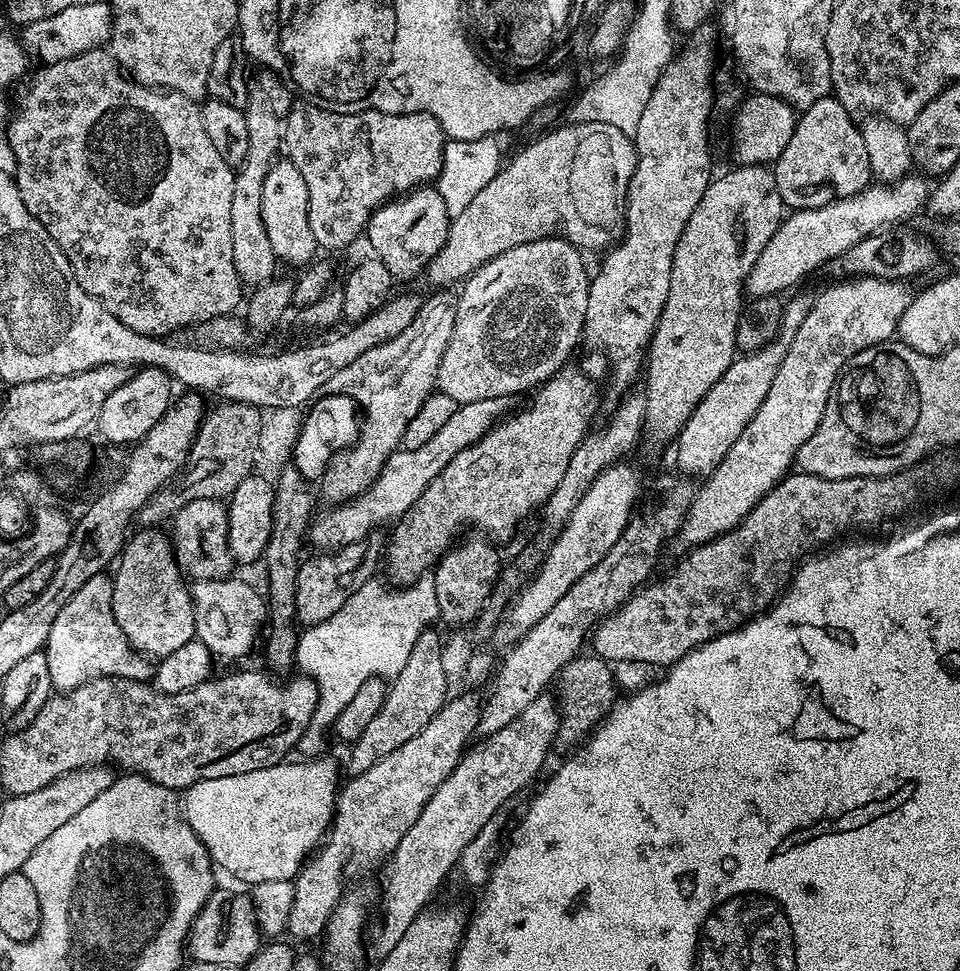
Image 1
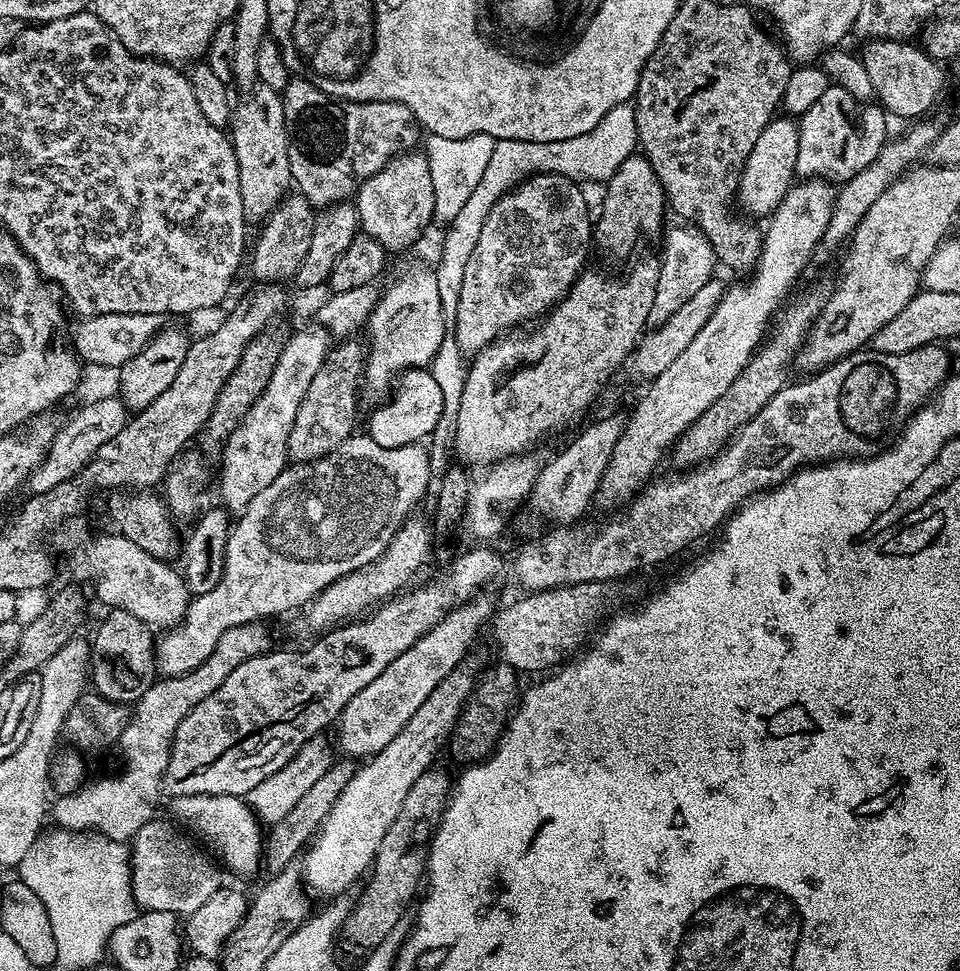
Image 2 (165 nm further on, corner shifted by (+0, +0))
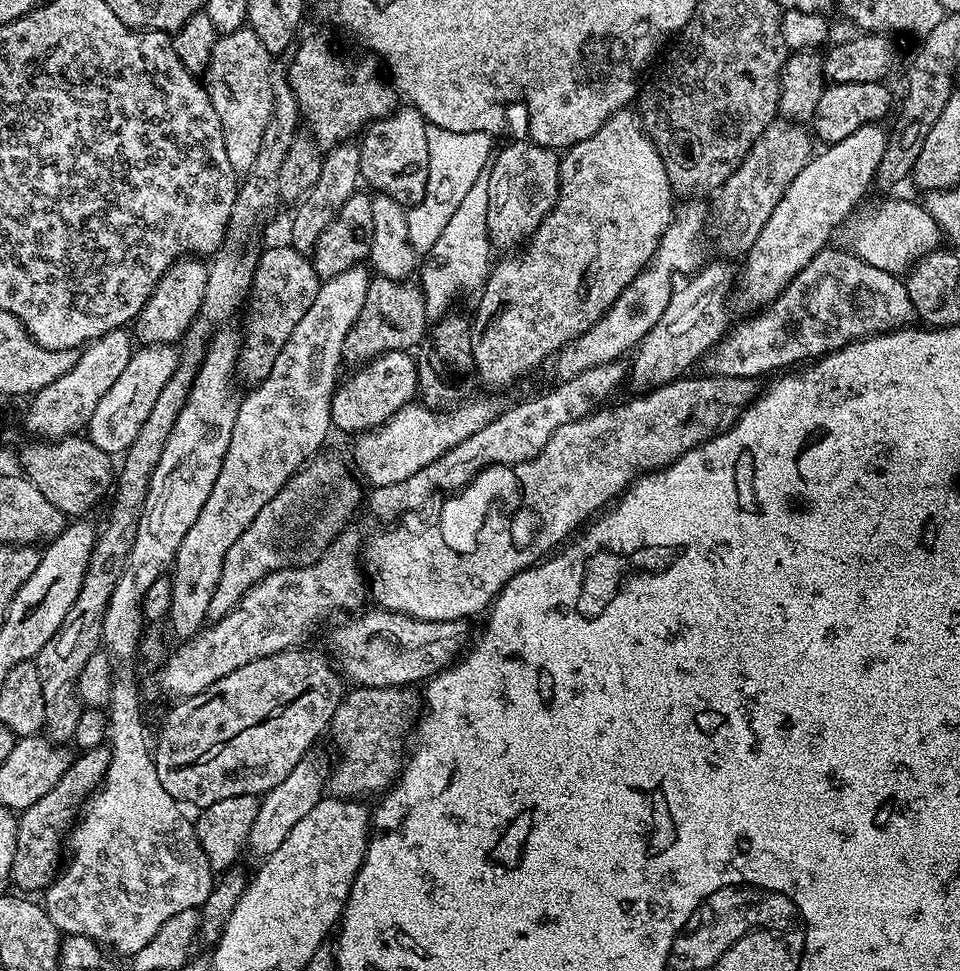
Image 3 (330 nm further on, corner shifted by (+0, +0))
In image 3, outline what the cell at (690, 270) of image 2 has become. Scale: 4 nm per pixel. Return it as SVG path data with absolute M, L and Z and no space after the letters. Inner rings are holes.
M777 118L772 121L770 126L766 126L766 130L760 135L758 142L754 142L754 146L750 146L750 154L746 154L746 158L740 163L738 170L734 170L734 174L730 174L730 178L726 178L724 185L715 192L716 209L710 212L711 223L712 220L716 223L716 240L726 255L740 258L748 253L750 246L754 246L754 238L758 238L758 234L762 234L762 226L766 226L770 214L774 214L774 206L778 206L778 202L782 202L782 194L786 194L790 182L794 182L794 178L798 178L798 170L805 168L808 161L812 159L814 155L812 144L814 145L814 140L807 127Z

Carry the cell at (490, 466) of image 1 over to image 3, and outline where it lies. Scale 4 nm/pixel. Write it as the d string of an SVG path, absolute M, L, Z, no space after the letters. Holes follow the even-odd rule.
M625 110L616 112L606 123L599 128L590 138L572 145L560 156L560 196L556 205L550 210L550 214L538 226L538 230L515 254L508 254L500 265L488 273L488 281L485 282L479 293L476 304L476 320L474 318L474 331L472 333L473 362L475 375L488 388L508 388L516 384L527 372L535 370L539 364L547 365L555 357L557 352L562 351L574 338L586 334L590 326L594 326L608 313L608 308L618 298L628 284L632 283L638 275L651 262L652 256L658 250L659 242L670 226L674 211L674 193L670 186L670 178L666 174L666 166L662 166L662 158L654 146L652 139L645 134L640 126L640 117L635 111Z

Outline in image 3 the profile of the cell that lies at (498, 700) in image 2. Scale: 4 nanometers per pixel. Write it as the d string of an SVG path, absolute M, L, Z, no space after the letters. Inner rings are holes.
M415 685L349 689L329 724L329 737L332 736L340 754L329 777L329 793L337 799L355 799L364 792L387 789L402 770L402 741L413 731L421 706L422 694Z

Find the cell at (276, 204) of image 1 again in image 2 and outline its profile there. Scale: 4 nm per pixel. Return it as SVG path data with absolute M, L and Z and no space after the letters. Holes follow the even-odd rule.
M260 84L235 105L230 121L230 139L238 162L238 186L242 190L242 214L249 225L267 220L293 187L290 174L290 142L286 130L284 97Z

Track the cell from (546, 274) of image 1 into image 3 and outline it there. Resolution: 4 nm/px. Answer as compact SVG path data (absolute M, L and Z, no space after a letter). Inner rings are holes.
M521 138L495 153L487 174L486 226L493 249L519 249L538 230L560 196L560 156L555 148L544 148Z

